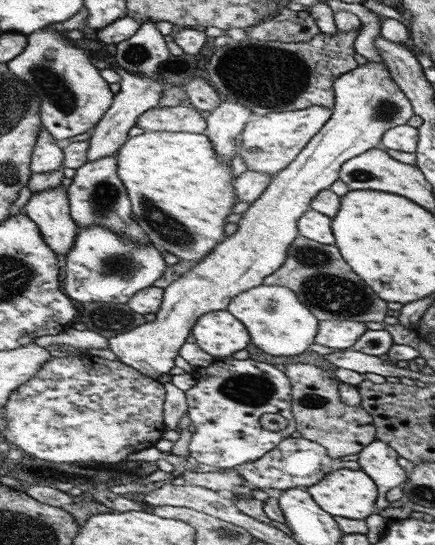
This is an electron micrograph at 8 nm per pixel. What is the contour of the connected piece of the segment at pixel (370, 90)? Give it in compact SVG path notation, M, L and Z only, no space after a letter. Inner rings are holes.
M367 62L363 66L347 72L336 80L335 91L336 100L328 123L310 140L308 146L296 156L288 167L272 178L269 187L257 200L252 202L251 207L239 219L237 223L239 228L236 233L226 236L205 259L200 260L196 266L191 267L189 271L164 289L163 302L160 310L156 312L157 318L153 322L147 322L125 332L125 334L108 338L108 348L118 356L119 361L136 368L153 380L157 380L161 374L168 374L169 370L175 366L174 360L180 354L180 348L191 336L192 328L196 327L197 320L201 318L201 315L225 310L235 296L264 284L264 280L269 275L283 266L285 259L288 258L288 248L292 246L292 242L297 236L300 236L299 220L301 215L311 208L311 201L317 195L340 180L340 168L343 164L354 156L359 156L372 148L381 147L384 132L408 123L415 115L411 101L392 79L390 70L385 63Z

